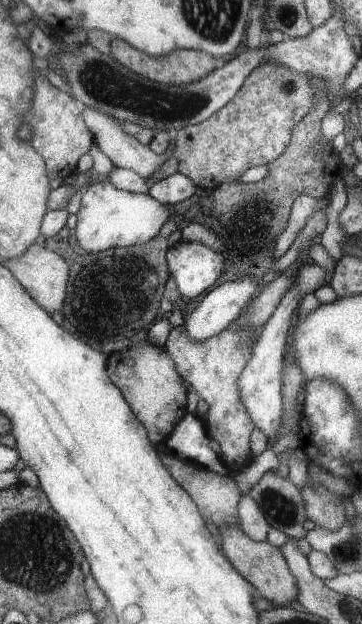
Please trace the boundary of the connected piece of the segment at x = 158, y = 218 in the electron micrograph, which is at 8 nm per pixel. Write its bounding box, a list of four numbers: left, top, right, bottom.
[75,180,171,252]

